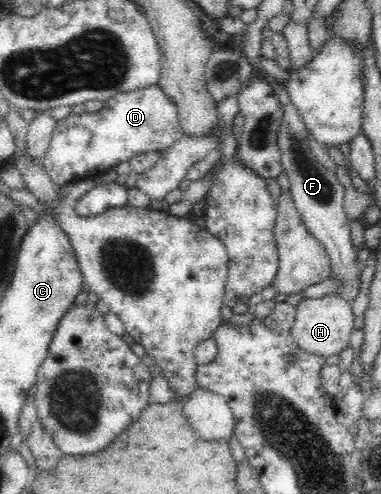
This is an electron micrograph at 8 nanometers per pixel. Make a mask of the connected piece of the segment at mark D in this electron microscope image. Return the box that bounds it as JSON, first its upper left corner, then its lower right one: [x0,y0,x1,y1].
[42,84,183,186]

